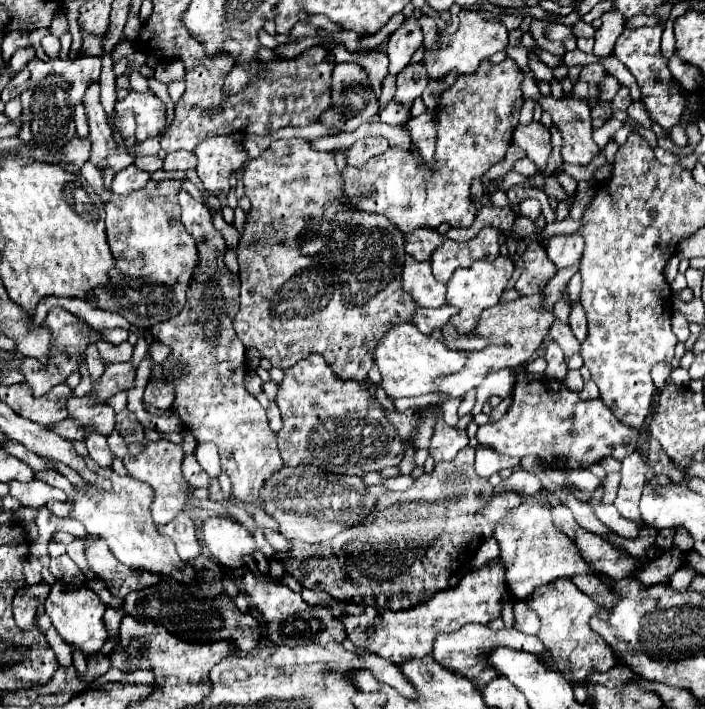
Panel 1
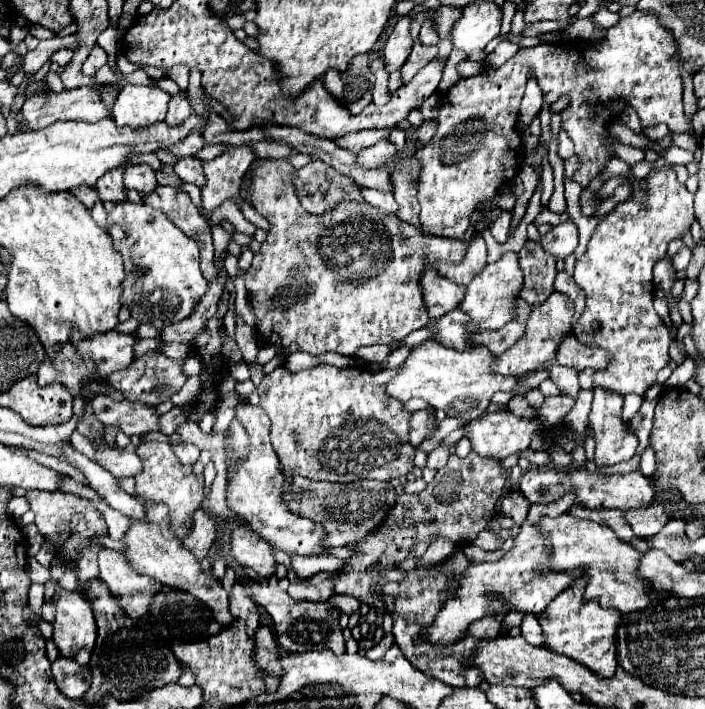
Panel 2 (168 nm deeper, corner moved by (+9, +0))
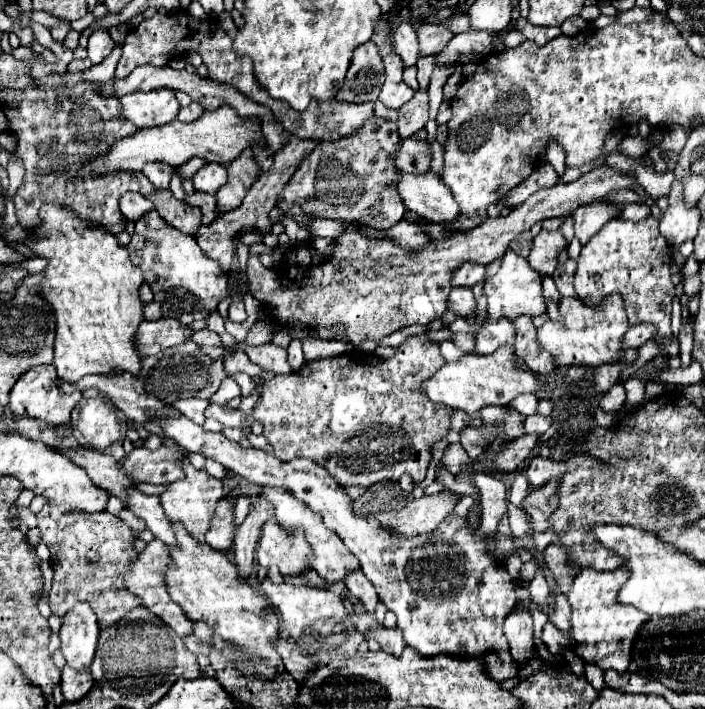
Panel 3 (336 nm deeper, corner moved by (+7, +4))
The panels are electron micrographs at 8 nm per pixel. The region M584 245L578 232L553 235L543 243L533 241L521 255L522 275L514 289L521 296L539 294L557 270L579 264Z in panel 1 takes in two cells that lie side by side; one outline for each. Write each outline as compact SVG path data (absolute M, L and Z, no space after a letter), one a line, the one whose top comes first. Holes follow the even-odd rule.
M578 232L553 235L543 242L547 257L556 270L566 269L579 264L582 257L584 238Z
M533 241L526 246L521 255L522 275L516 281L514 289L521 296L539 294L544 289L547 281L552 278L557 270L552 261L547 257L546 248L542 242Z

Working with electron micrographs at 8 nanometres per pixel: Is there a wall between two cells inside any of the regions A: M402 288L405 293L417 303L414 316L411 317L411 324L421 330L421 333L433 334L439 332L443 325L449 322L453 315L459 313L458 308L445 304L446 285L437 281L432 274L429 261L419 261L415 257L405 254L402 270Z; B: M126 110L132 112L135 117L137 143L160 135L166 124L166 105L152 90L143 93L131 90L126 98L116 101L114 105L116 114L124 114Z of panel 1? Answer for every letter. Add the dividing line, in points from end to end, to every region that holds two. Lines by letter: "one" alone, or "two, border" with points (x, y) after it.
A: two, border (445, 304), (434, 308), (417, 306)
B: one

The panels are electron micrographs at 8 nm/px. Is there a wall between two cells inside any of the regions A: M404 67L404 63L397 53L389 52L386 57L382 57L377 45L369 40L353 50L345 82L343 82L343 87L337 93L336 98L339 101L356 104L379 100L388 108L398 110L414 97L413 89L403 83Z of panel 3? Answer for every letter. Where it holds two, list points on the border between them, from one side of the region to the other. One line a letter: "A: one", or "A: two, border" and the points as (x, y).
A: two, border (382, 57), (383, 81), (379, 89), (378, 99)

